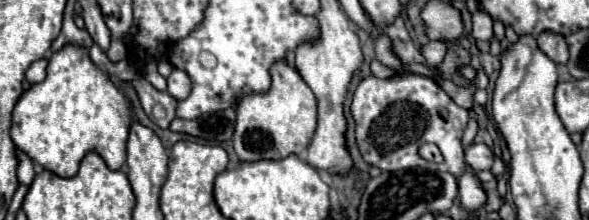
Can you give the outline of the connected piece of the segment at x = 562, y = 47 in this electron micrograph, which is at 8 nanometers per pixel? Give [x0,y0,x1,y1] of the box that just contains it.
[537,32,569,64]

